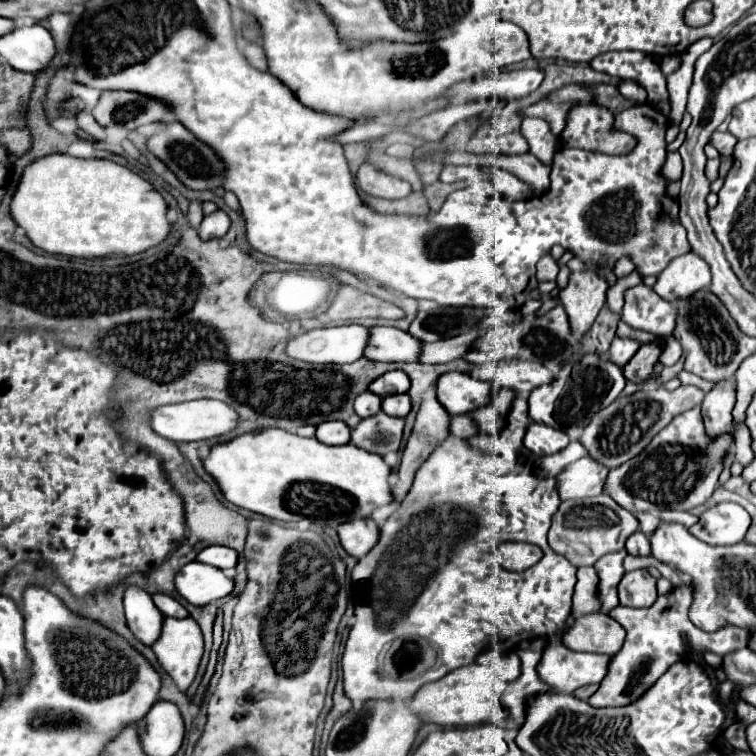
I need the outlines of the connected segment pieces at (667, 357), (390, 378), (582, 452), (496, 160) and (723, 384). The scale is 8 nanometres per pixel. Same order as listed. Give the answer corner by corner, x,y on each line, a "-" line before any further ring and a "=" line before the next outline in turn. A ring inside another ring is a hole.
663,334
663,336
659,336
659,340
663,342
661,344
661,358
659,358
661,364
673,366
681,358
681,346
679,346
679,342
671,334
=
401,370
387,372
379,376
377,380
373,380
369,384
369,390
381,398
391,396
391,394
403,394
409,390
409,376
405,376
=
571,440
569,446
563,448
561,452
551,454
551,456
543,456
535,464
535,472
539,476
559,476
571,462
575,462
575,460
579,460
583,456
589,456
585,446
581,446
579,440
=
481,154
475,156
477,166
497,166
503,170
513,172
519,180
527,182
533,196
541,196
541,192
547,192
549,188
549,172
551,168
541,164
533,154
521,154
521,156
505,156
505,154
=
721,380
705,394
701,402
701,414
709,436
719,436
729,430
733,420
731,410
735,404
735,384

